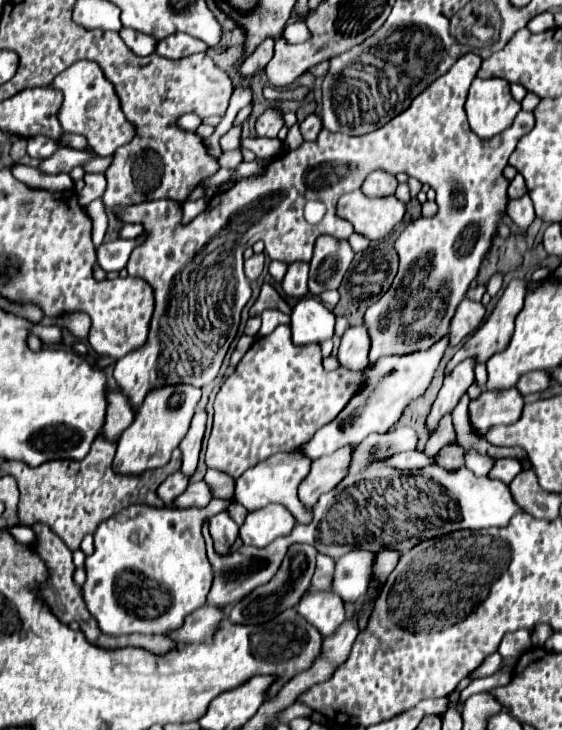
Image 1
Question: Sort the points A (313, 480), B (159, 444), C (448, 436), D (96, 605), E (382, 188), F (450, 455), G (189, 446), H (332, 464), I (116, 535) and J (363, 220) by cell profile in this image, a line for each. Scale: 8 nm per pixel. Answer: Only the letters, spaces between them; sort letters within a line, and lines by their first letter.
A H
B
C
D I
E
F
G
J

